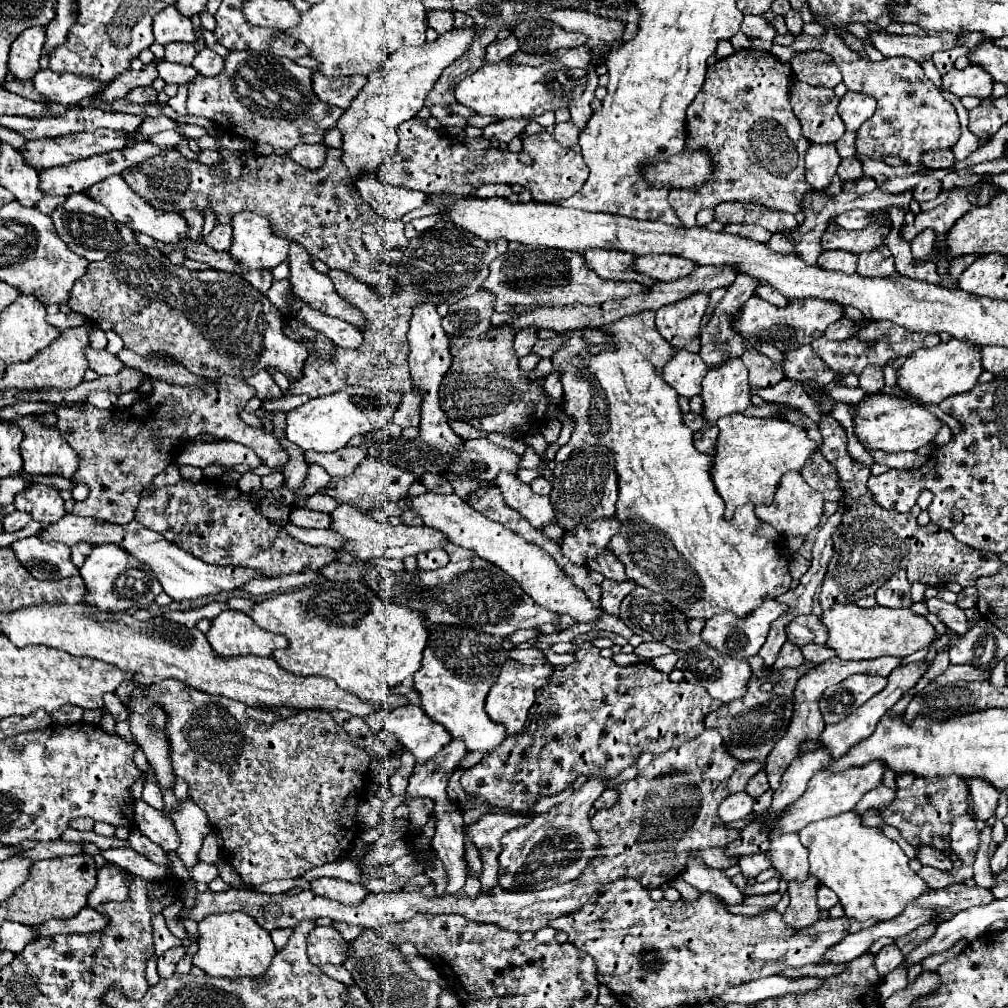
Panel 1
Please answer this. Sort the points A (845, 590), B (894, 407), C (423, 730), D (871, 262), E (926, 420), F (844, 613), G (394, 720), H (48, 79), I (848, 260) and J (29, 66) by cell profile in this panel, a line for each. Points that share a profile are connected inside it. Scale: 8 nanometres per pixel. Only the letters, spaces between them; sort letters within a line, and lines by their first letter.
A
B E
C G
D
F
H
I
J

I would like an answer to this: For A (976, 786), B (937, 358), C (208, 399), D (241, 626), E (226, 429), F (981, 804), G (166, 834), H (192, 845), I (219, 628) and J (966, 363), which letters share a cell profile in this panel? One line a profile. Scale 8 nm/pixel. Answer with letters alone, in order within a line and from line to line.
A F
B J
C E
D I
G
H

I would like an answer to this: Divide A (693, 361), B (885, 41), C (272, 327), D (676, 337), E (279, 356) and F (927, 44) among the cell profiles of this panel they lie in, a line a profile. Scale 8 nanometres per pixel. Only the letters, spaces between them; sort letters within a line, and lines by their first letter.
A
B F
C E
D

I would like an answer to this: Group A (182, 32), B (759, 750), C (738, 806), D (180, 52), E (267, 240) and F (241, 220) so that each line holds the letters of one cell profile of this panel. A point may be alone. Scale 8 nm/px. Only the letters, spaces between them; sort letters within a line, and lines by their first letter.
A
B
C
D
E F

